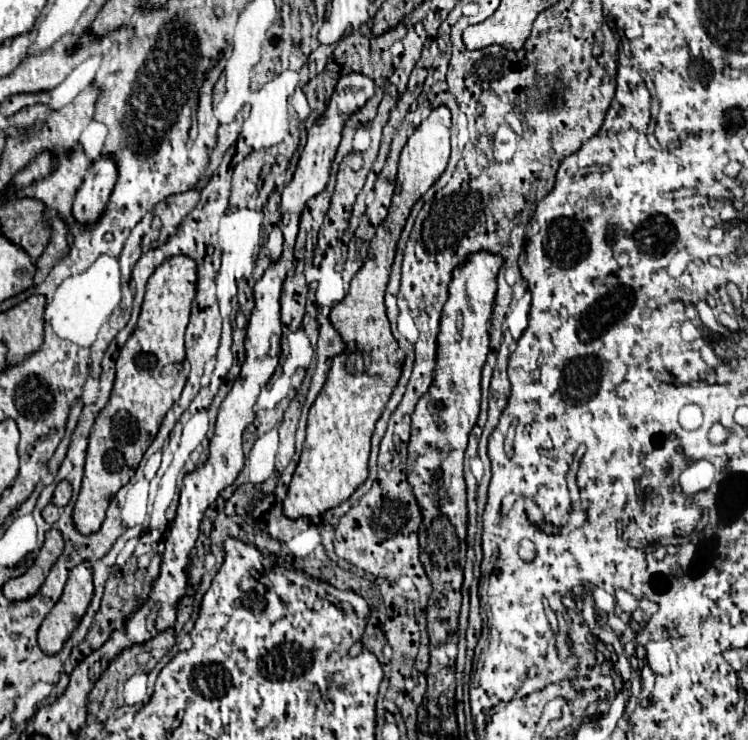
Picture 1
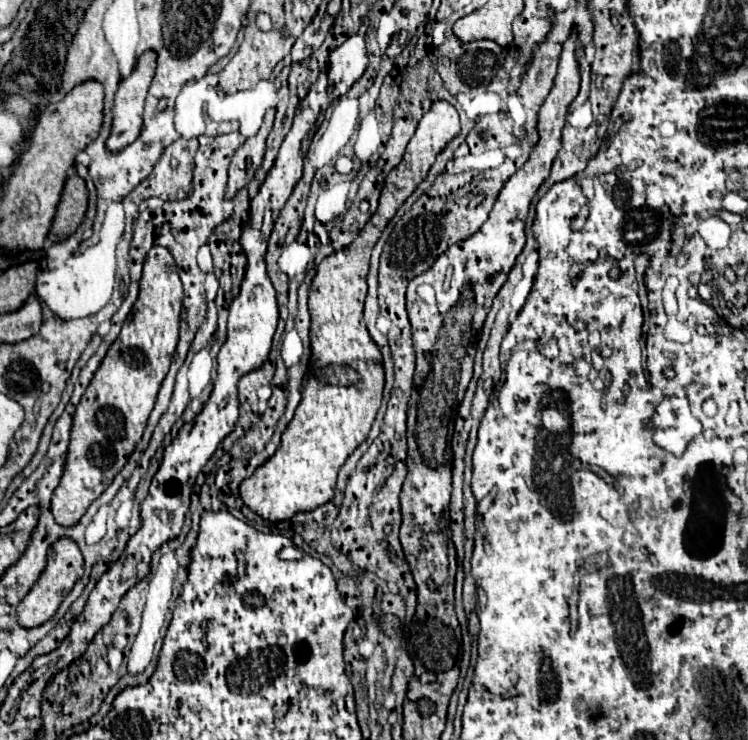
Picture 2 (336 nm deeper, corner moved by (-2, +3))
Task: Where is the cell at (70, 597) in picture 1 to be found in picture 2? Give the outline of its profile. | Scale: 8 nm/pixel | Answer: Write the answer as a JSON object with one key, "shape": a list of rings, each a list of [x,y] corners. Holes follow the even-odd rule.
{"shape":[[[62,538],[58,540],[50,552],[48,552],[48,566],[42,572],[42,576],[38,578],[38,582],[34,584],[34,588],[26,594],[26,598],[20,602],[18,606],[18,622],[24,628],[36,628],[46,624],[56,610],[60,608],[62,600],[72,592],[74,584],[84,576],[84,556],[78,548],[78,544],[70,538]]]}

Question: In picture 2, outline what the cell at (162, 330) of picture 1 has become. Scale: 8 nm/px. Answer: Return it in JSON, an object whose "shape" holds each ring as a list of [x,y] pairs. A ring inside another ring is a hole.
{"shape":[[[154,246],[144,262],[144,274],[140,280],[140,296],[134,304],[132,314],[126,318],[120,336],[110,346],[106,358],[102,360],[102,366],[94,374],[88,390],[84,392],[78,410],[74,414],[72,424],[72,438],[68,446],[68,458],[66,458],[66,470],[60,480],[60,486],[54,490],[52,496],[52,514],[58,524],[62,526],[76,526],[78,520],[84,516],[88,506],[112,484],[112,478],[124,468],[130,454],[142,440],[146,422],[150,418],[150,412],[156,404],[156,396],[160,390],[162,380],[166,378],[170,370],[172,356],[178,346],[178,328],[180,328],[180,312],[182,312],[182,282],[178,276],[178,266],[172,258],[172,254],[162,248]]]}

